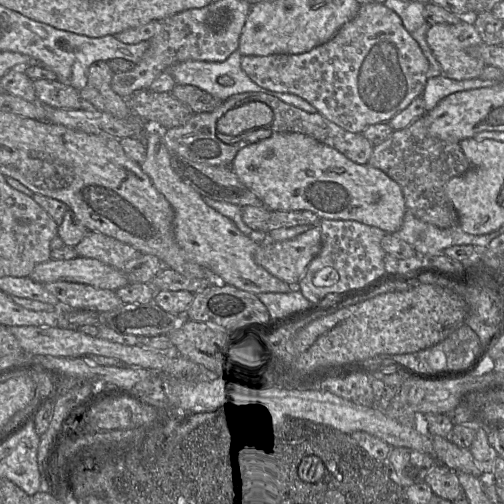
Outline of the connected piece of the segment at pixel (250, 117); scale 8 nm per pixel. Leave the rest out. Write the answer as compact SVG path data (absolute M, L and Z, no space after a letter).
M249 102L225 113L217 122L217 131L236 136L257 126L270 125L273 118L273 111L267 104Z

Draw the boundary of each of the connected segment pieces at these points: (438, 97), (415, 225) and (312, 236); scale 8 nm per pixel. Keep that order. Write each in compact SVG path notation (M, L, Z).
M444 74L428 78L424 92L424 108L431 111L443 98L459 91L478 89L494 86L499 81L482 80L473 78L468 80L452 80Z
M406 210L400 229L393 235L412 246L418 256L432 257L443 254L444 249L456 245L486 248L497 237L497 232L471 235L465 233L459 224L441 229L422 222Z
M318 224L290 240L276 242L268 239L259 243L254 261L274 277L295 286L320 250L321 230Z

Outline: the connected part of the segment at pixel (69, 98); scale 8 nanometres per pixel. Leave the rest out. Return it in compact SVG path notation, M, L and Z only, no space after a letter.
M58 80L33 81L37 101L50 107L81 109L80 91Z

